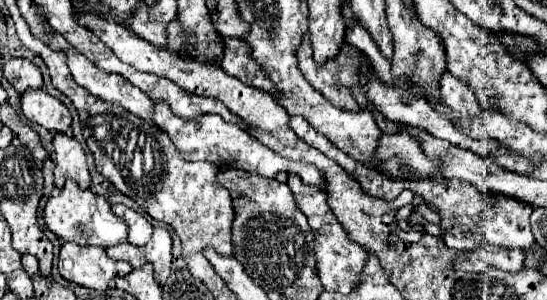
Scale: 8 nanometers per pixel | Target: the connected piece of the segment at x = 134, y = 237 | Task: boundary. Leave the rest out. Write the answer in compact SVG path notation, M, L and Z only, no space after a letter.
M113 205L113 213L127 223L127 227L129 227L127 241L131 245L139 247L139 245L147 243L147 239L151 239L153 227L151 227L151 223L141 213L137 213L137 211L133 211L133 209L125 207L125 205Z

